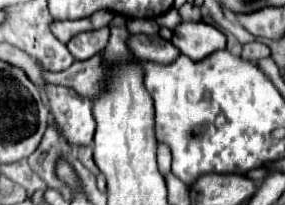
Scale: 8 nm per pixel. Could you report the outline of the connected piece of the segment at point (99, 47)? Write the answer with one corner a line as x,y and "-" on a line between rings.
102,27
102,29
96,29
96,31
84,31
84,33
74,35
66,43
66,47
68,47
68,51
72,53
74,59
90,59
96,53
104,51
104,47
108,45
108,37
110,37
108,27

